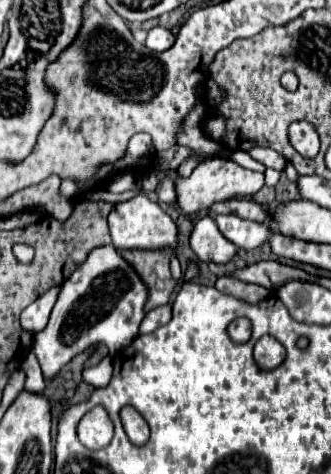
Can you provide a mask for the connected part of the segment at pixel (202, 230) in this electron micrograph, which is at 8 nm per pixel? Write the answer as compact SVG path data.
M209 215L197 221L191 233L191 249L197 259L205 263L229 263L237 253L237 247L221 235L215 225L215 219Z

